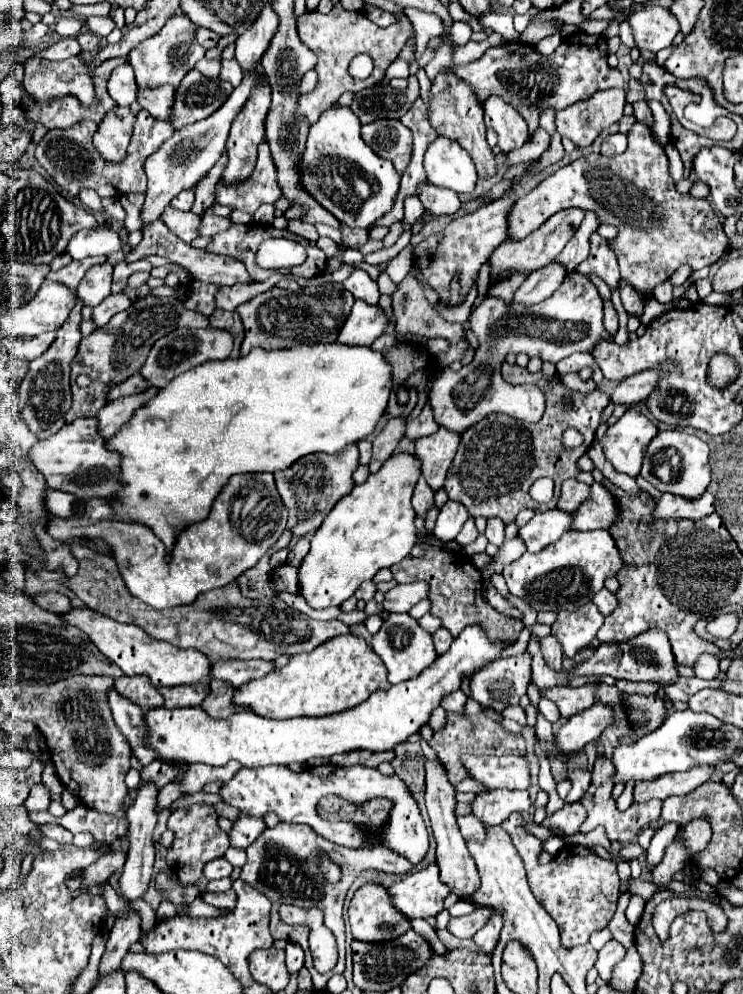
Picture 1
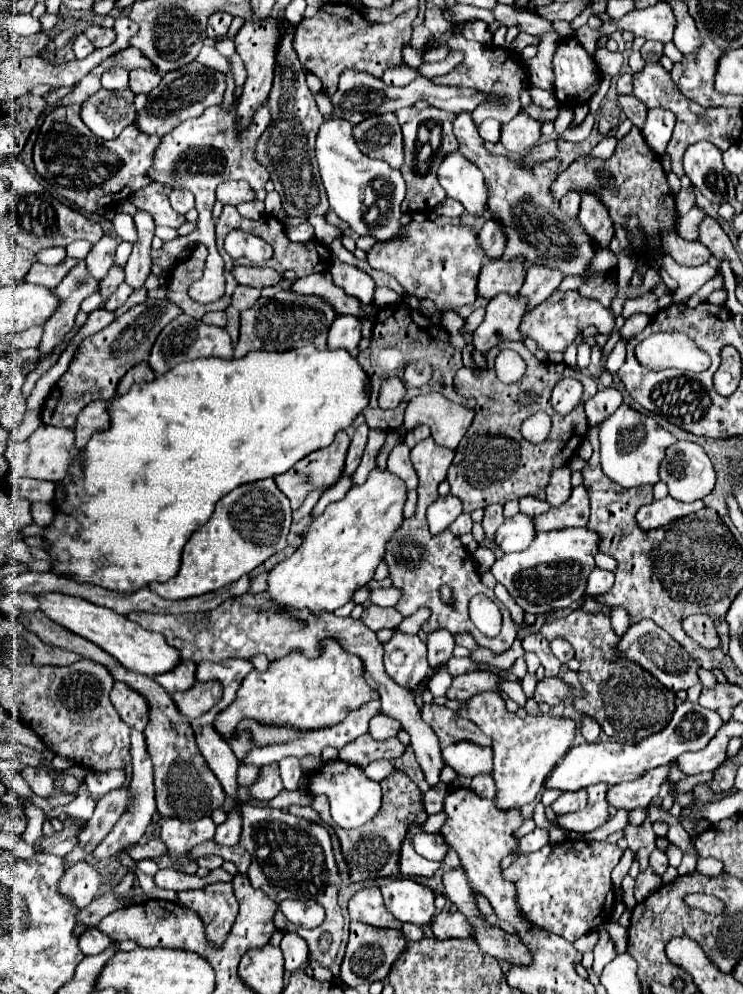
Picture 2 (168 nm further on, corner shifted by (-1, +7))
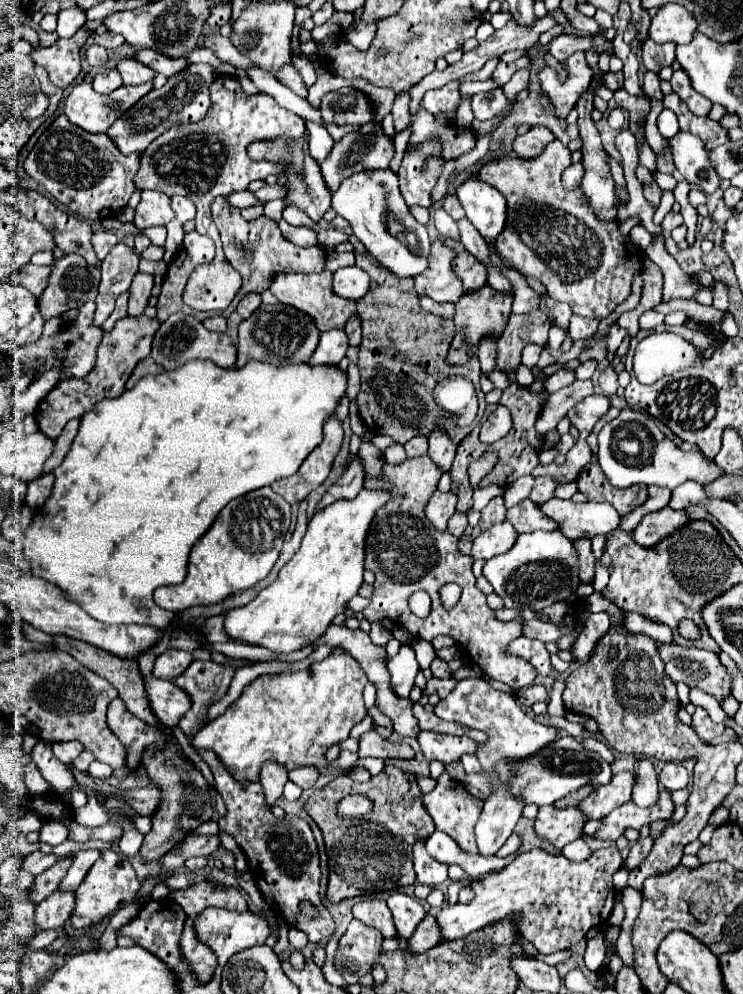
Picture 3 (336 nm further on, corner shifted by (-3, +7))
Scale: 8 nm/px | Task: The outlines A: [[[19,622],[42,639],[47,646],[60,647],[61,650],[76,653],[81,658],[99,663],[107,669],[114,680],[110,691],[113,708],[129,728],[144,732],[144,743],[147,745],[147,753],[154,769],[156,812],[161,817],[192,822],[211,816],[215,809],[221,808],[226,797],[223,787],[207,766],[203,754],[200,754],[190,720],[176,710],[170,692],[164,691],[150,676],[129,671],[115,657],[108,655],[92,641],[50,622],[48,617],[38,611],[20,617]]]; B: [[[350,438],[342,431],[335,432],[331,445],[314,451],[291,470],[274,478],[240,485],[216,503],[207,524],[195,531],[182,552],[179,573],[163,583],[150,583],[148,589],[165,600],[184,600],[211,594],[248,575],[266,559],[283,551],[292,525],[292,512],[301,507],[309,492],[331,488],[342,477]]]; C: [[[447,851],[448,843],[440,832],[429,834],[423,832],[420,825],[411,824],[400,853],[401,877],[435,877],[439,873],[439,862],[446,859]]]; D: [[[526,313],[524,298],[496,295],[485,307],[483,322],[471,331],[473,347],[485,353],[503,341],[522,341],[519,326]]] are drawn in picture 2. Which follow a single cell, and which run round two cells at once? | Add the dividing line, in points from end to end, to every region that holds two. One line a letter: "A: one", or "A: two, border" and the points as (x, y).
A: two, border (114, 682), (122, 682), (143, 697), (147, 706), (147, 722), (143, 729), (144, 731)
B: two, border (274, 478), (276, 486), (286, 496), (292, 511)
C: two, border (408, 838), (411, 839), (412, 846), (421, 856), (438, 862)
D: one

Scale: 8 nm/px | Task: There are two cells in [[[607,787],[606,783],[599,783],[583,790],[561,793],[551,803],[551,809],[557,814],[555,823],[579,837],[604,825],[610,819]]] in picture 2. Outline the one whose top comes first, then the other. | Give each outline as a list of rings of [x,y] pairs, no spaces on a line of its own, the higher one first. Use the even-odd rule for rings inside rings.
[[[599,783],[586,787],[588,793],[587,805],[581,811],[557,815],[555,823],[570,831],[571,835],[582,837],[589,831],[596,830],[610,819],[608,810],[610,809],[606,801],[606,783]]]
[[[587,789],[563,792],[551,803],[551,809],[557,815],[565,815],[566,813],[581,811],[587,805],[587,800]]]

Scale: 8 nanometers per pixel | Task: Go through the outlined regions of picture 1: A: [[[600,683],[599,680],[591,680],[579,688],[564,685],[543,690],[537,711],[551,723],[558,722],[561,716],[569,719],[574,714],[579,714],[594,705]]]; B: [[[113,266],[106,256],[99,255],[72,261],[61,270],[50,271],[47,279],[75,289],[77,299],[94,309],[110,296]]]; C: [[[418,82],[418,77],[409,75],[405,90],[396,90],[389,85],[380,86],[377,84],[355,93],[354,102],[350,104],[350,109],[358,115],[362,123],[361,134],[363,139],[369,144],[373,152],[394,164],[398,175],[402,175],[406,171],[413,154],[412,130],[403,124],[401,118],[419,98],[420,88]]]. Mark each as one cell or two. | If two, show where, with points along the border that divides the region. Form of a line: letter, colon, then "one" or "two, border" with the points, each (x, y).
A: two, border (541, 696), (544, 695), (552, 700), (561, 715)
B: two, border (107, 261), (93, 265), (84, 274), (75, 289)
C: two, border (400, 119), (374, 119), (362, 125)

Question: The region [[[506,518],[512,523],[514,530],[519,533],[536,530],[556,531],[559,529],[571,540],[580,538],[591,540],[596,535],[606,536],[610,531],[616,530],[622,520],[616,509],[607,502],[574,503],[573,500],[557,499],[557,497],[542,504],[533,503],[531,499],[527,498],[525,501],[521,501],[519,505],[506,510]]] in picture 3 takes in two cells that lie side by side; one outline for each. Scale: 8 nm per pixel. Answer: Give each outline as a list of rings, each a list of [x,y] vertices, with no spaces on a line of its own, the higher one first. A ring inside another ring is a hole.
[[[554,497],[538,507],[544,515],[559,523],[559,530],[571,540],[606,536],[616,530],[622,520],[607,502],[574,503],[573,500]]]
[[[528,498],[521,501],[519,505],[506,510],[506,518],[512,523],[514,530],[519,533],[536,530],[556,531],[556,529],[559,529],[559,523],[556,523],[553,518],[544,515],[539,510],[538,504],[533,503]]]

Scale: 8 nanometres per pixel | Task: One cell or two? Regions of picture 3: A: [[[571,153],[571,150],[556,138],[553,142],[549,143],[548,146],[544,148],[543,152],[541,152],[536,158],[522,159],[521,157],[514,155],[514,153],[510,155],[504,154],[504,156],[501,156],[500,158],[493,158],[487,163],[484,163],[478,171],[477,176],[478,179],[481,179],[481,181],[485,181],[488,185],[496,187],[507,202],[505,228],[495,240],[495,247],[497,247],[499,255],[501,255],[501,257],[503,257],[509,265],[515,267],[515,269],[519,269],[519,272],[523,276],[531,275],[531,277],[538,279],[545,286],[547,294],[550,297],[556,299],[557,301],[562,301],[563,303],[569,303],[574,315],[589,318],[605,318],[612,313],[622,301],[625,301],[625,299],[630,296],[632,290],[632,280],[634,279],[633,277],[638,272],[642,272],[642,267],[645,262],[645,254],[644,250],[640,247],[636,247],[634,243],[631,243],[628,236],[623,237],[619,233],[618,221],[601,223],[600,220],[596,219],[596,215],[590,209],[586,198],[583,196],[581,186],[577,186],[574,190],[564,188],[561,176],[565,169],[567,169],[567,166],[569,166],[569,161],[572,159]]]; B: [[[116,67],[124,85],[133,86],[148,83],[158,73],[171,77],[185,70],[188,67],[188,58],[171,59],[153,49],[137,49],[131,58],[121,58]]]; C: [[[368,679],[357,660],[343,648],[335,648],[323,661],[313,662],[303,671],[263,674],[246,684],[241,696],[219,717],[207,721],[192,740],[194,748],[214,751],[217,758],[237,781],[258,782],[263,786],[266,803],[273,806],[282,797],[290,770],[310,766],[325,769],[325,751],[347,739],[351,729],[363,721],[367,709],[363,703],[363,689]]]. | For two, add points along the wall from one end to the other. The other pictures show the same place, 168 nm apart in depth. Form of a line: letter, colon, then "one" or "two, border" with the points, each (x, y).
A: one
B: two, border (131, 57), (144, 63), (156, 73)
C: two, border (289, 770), (281, 762), (268, 759), (260, 767), (258, 781)

